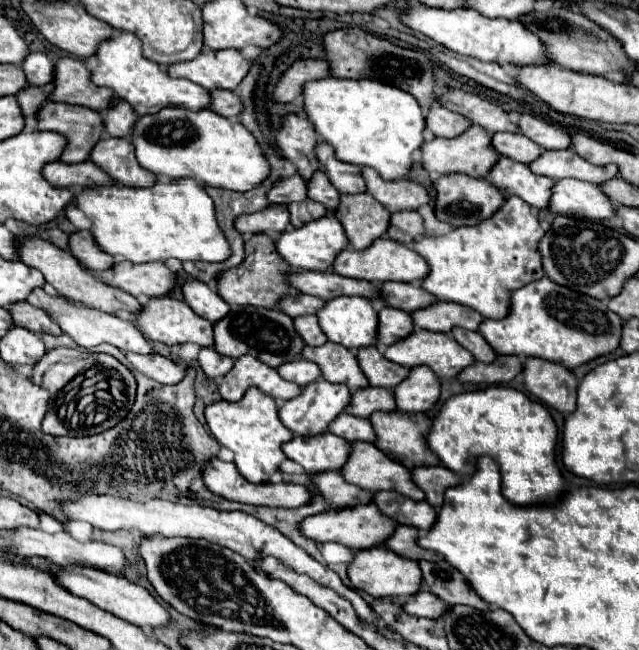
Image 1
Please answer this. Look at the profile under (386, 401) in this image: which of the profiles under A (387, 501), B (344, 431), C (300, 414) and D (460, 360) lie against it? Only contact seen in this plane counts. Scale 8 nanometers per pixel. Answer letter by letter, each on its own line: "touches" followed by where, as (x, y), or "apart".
A: apart
B: touches (355, 415)
C: touches (349, 400)
D: apart

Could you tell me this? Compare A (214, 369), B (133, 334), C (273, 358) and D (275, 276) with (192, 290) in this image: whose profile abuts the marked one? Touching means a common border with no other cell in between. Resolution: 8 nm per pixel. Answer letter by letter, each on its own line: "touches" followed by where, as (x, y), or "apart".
A: apart
B: apart
C: touches (222, 317)
D: touches (223, 299)

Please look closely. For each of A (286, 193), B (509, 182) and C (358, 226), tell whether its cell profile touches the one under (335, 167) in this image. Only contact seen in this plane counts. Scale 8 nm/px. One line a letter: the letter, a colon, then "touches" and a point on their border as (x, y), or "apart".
A: apart
B: apart
C: touches (352, 193)

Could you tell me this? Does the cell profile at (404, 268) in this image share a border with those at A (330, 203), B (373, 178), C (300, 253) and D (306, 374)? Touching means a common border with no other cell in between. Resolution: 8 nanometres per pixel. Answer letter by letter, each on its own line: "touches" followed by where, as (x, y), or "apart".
A: apart
B: apart
C: touches (336, 256)
D: apart

